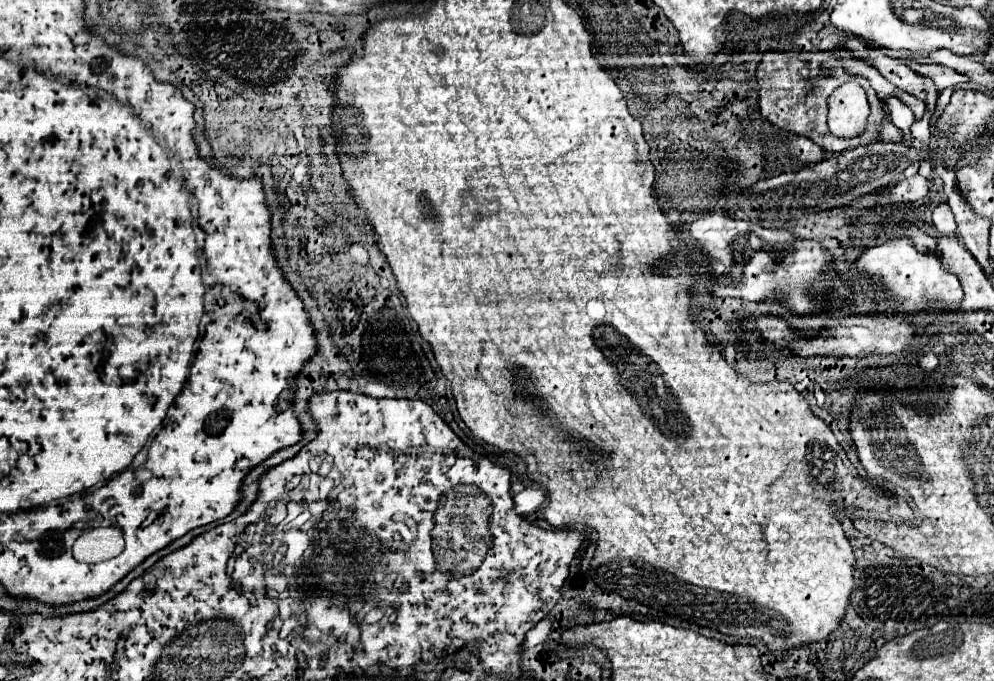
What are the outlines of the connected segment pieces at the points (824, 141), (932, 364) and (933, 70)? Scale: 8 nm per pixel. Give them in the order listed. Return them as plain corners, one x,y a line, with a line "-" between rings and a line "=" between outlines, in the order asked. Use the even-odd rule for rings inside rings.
768,51
764,53
764,59
756,71
758,87
760,87
760,113
764,119
768,119
772,125
780,129
794,131
796,135
804,135
812,139
816,145
820,145
826,151
846,151
852,149
854,141
852,139
838,139
828,131
826,125
826,115
828,115
828,97
830,93
840,87
842,83
856,79
860,85
864,85
866,93
870,93
870,111
876,119
884,119
884,109
882,101
876,97
876,91
870,87
868,79
850,75
844,71
838,59
834,59
834,75
828,79
820,77
820,67
826,61
826,55
820,53
778,53
778,51
=
922,351
918,355
918,365
924,369
924,371
934,371
938,367
938,357
932,353
932,351
=
907,61
905,64
914,72
930,78
940,90
969,81
967,75
959,74
943,65
925,65
911,61

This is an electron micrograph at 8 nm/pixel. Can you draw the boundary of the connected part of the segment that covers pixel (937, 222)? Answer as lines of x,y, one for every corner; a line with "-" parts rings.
940,203
934,213
932,213
932,223
938,229
940,235
952,235
958,237
958,229
956,229
956,221
954,221
954,213
950,211
948,203

